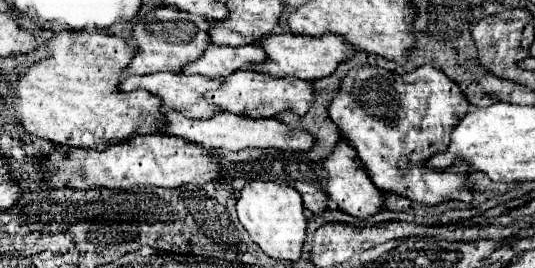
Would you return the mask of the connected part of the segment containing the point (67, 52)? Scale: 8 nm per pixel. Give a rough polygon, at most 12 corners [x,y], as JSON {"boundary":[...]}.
{"boundary":[[62,31],[18,67],[24,129],[104,151],[162,133],[162,99],[120,91],[136,47]]}

